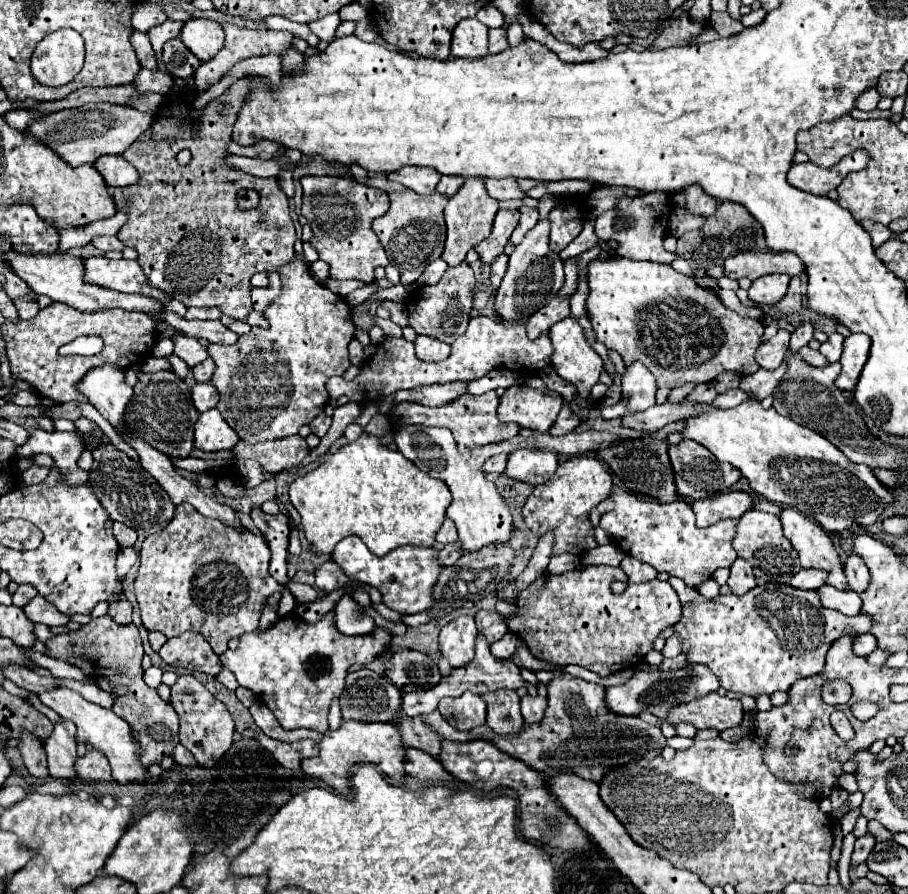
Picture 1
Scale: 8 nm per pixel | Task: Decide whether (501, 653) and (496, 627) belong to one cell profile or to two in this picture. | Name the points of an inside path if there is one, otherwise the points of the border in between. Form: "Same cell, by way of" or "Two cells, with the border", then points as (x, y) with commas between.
Two cells, with the border (491, 644), (502, 639), (502, 637), (509, 630)

